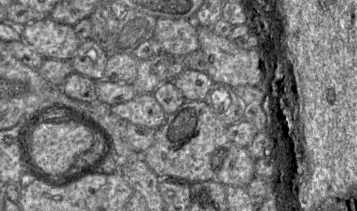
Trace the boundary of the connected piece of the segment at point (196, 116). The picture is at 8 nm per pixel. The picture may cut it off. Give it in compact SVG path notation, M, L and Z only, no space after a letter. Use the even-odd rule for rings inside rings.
M185 101L174 113L167 115L165 122L155 134L153 145L141 153L148 166L161 178L177 178L188 183L210 181L215 178L212 169L212 155L218 149L230 143L228 126L223 123L203 101Z

